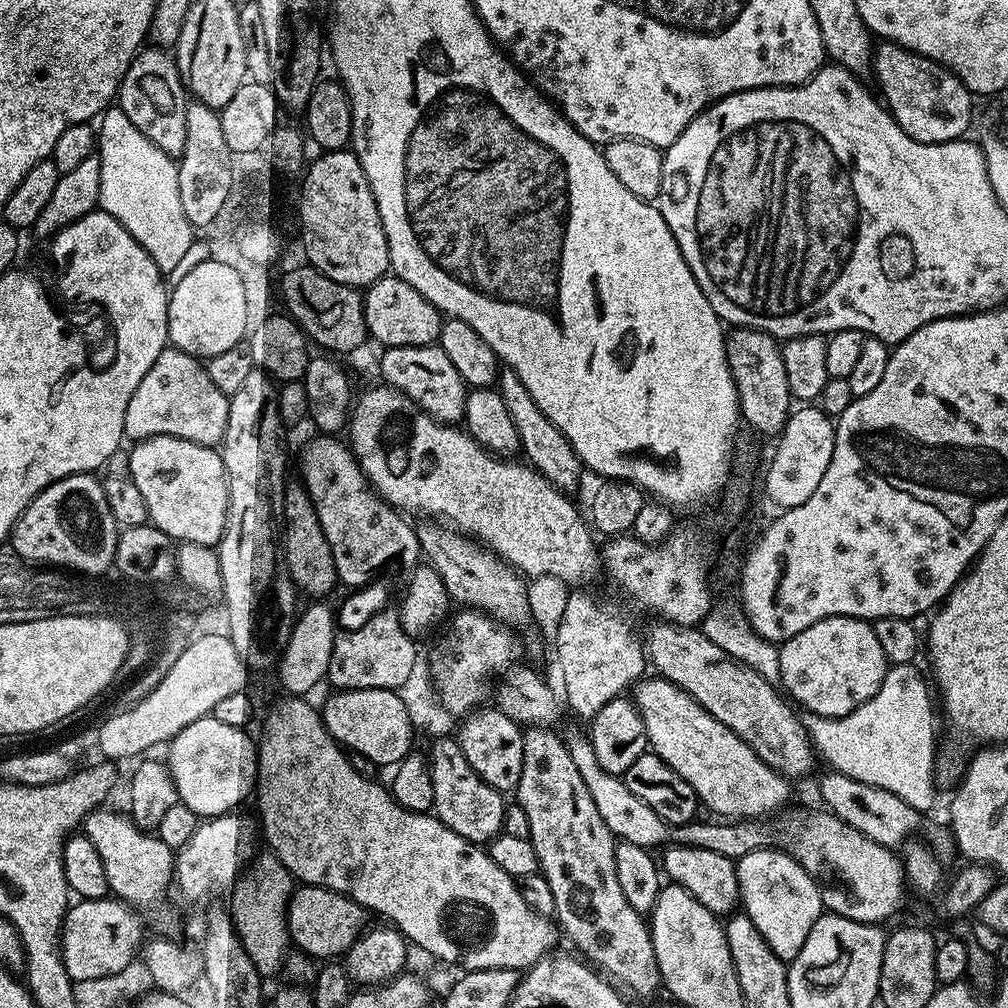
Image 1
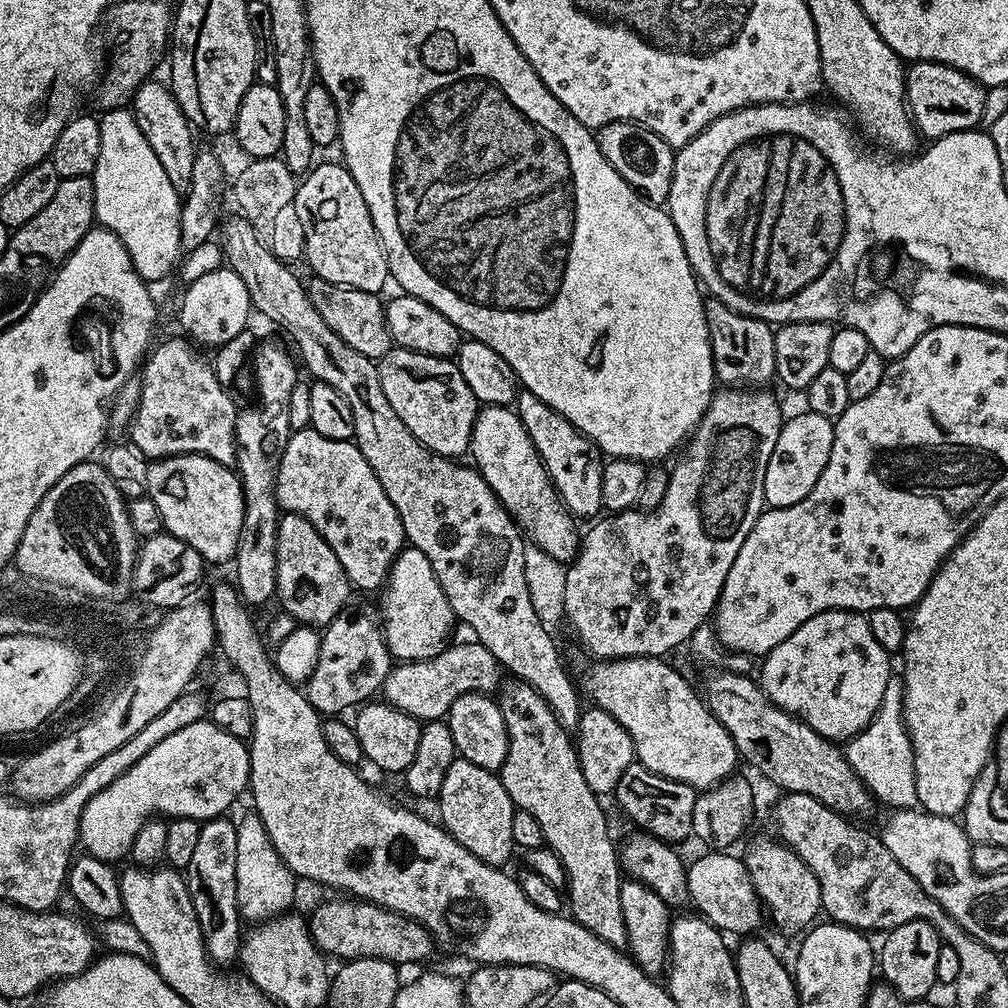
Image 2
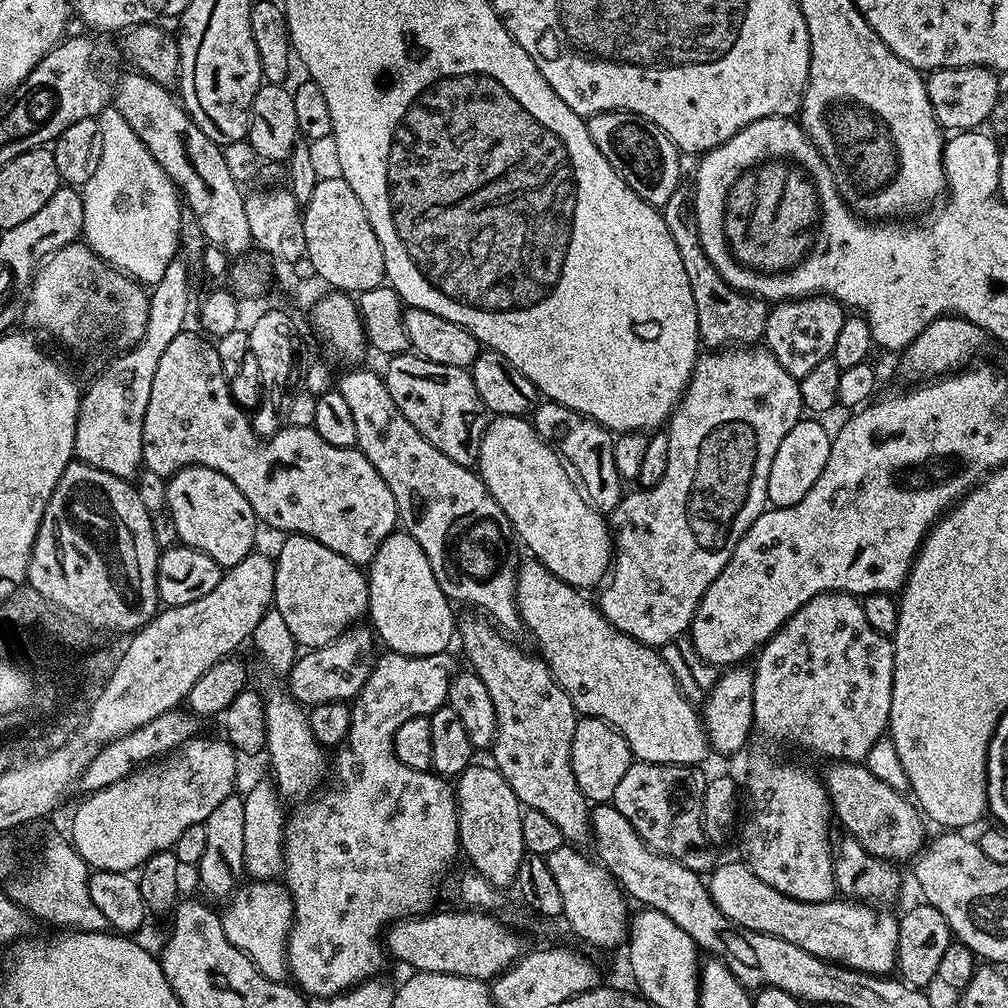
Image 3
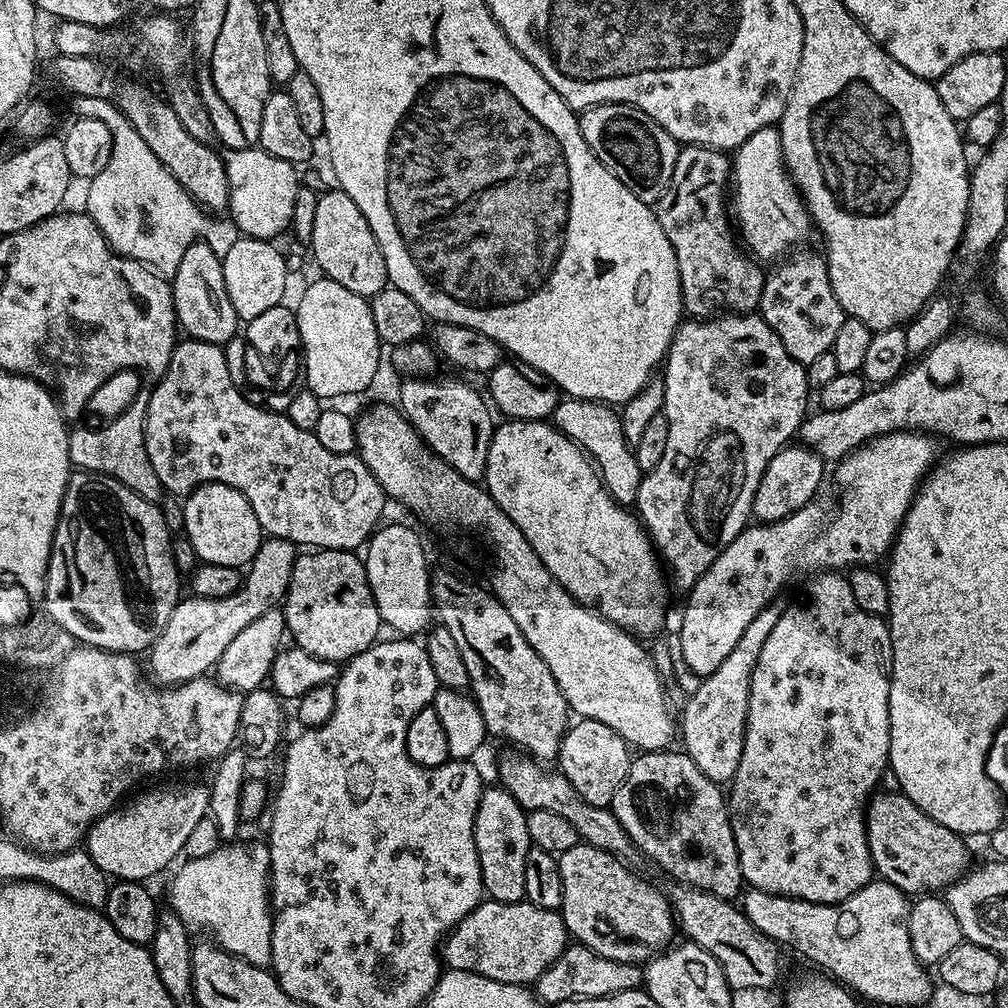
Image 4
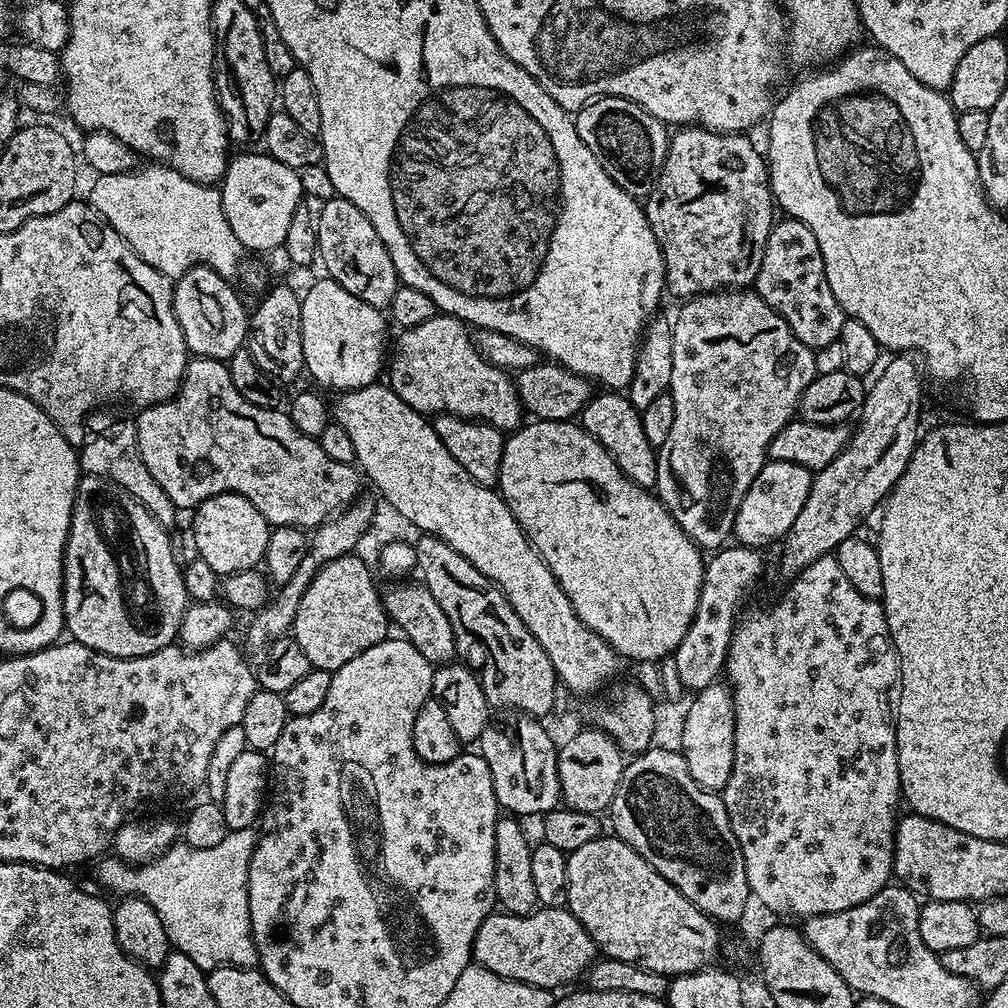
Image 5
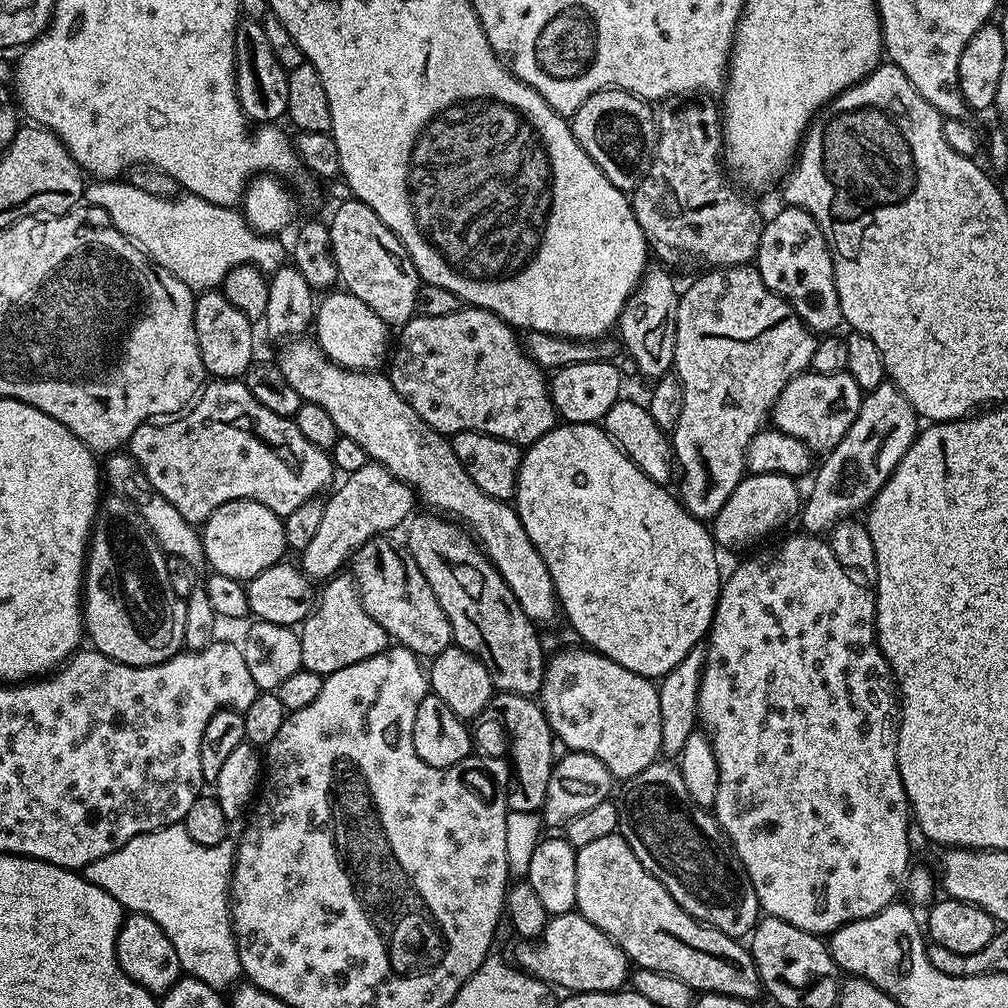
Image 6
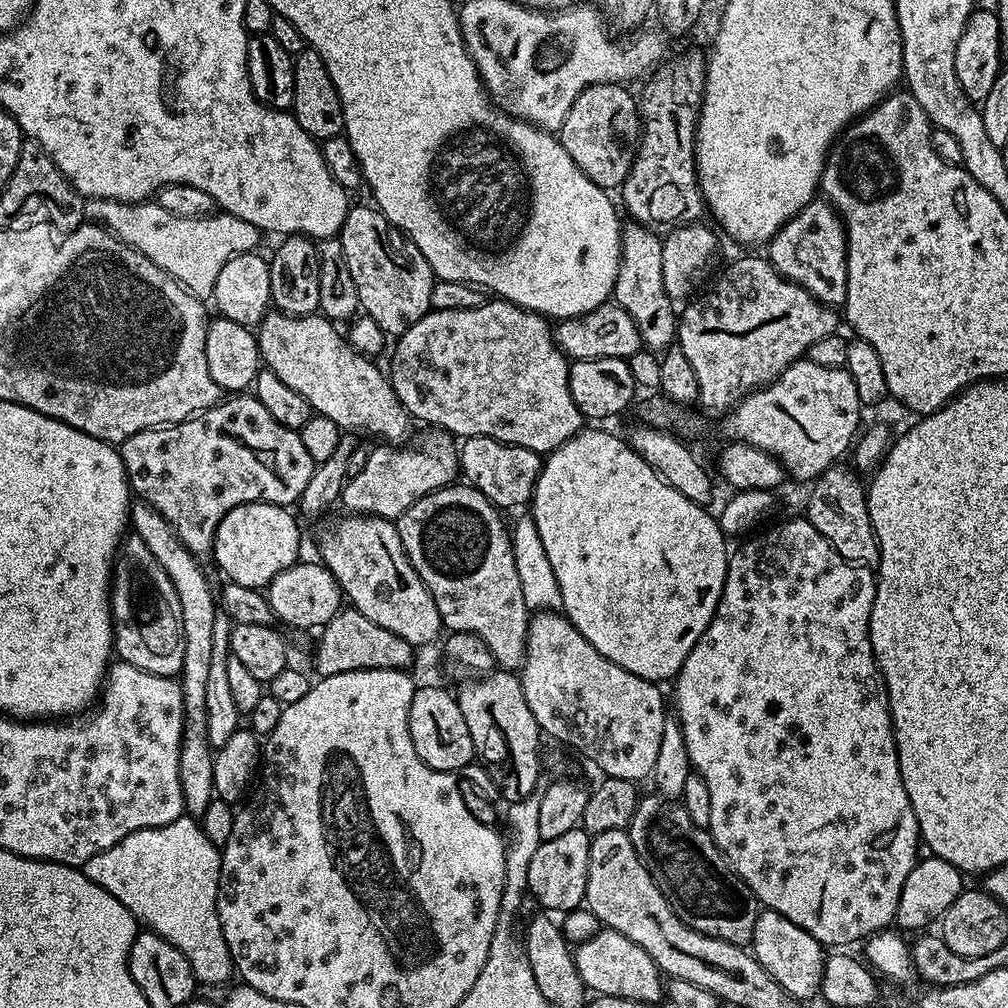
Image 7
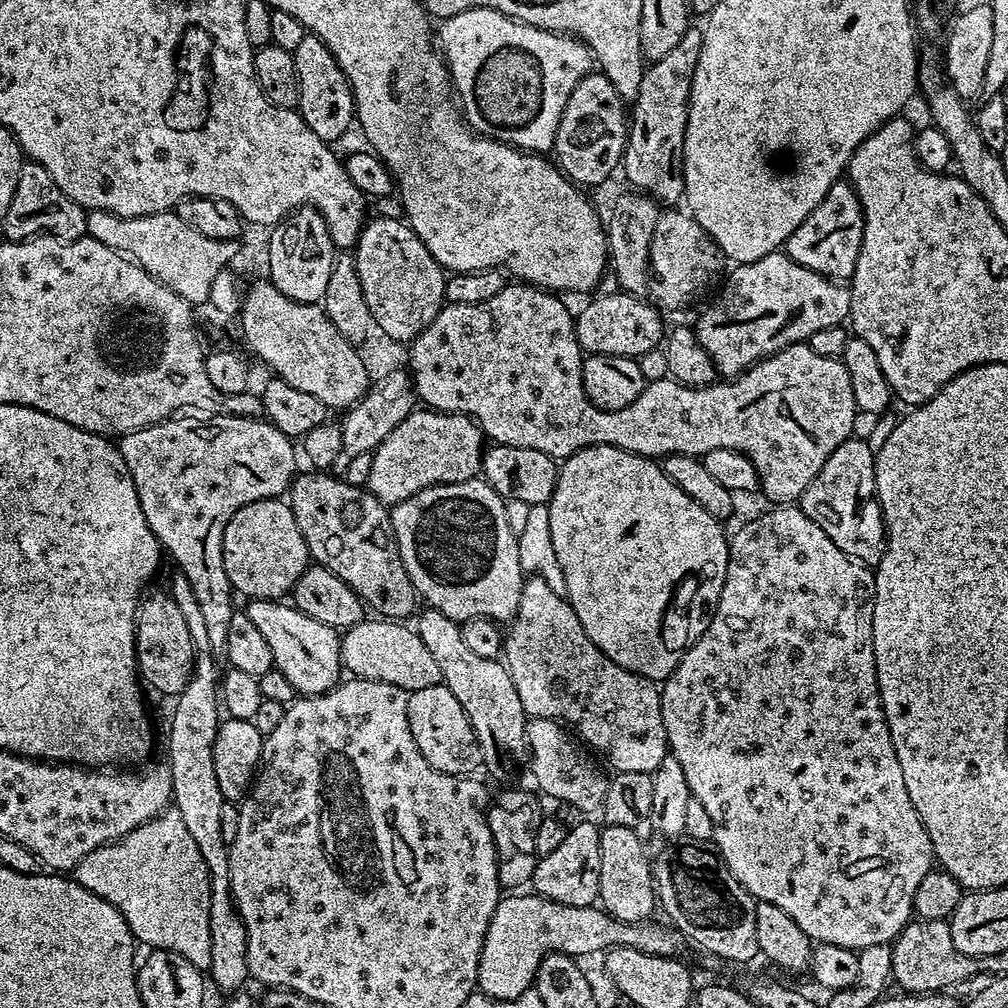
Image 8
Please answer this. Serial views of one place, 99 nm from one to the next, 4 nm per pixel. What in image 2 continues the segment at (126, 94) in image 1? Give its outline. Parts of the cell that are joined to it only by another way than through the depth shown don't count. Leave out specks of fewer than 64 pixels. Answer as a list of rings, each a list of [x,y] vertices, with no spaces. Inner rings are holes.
[[[156,78],[145,80],[132,95],[130,111],[138,122],[138,130],[146,134],[146,142],[150,142],[150,150],[154,150],[158,162],[162,162],[162,170],[165,171],[170,186],[173,186],[175,192],[183,198],[189,192],[198,145],[192,141],[193,125],[188,123],[186,114],[180,109],[171,87],[167,83],[159,84]]]

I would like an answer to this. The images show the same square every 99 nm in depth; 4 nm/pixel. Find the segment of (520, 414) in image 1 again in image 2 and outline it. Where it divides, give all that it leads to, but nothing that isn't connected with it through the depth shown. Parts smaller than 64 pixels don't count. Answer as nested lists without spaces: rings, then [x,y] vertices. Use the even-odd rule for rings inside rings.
[[[521,391],[516,397],[514,410],[520,415],[522,426],[526,426],[526,434],[530,434],[530,442],[534,442],[534,450],[538,450],[565,508],[576,518],[599,517],[604,507],[602,474],[605,461],[598,445],[590,437],[581,434],[558,410],[546,406],[542,398],[530,391]]]

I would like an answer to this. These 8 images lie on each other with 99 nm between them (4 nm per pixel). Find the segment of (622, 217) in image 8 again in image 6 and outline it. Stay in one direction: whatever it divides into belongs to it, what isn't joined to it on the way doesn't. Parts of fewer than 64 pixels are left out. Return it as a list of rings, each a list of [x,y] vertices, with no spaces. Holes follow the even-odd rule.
[[[651,267],[642,275],[639,284],[635,287],[632,296],[625,301],[622,314],[617,317],[617,330],[620,330],[619,339],[624,348],[629,353],[627,354],[631,360],[638,362],[638,370],[640,376],[646,378],[649,376],[649,381],[655,382],[661,376],[667,376],[674,368],[674,342],[677,334],[677,314],[678,302],[680,301],[680,290],[676,288],[673,278],[660,268]]]

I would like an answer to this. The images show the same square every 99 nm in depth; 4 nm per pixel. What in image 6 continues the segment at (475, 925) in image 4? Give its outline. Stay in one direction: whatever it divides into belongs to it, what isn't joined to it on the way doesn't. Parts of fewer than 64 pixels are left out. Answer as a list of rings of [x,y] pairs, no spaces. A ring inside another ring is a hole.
[[[573,910],[571,912],[563,912],[560,916],[553,916],[549,919],[548,925],[545,926],[544,932],[541,936],[535,938],[524,938],[519,941],[520,945],[516,948],[516,960],[514,959],[515,967],[519,968],[522,972],[527,972],[529,976],[536,976],[539,980],[543,980],[549,986],[557,986],[561,984],[562,987],[568,988],[569,993],[574,992],[614,992],[623,989],[630,980],[630,961],[620,947],[608,937],[602,930],[598,930],[598,926],[594,926],[594,922],[590,922],[585,916],[580,915],[579,912]]]

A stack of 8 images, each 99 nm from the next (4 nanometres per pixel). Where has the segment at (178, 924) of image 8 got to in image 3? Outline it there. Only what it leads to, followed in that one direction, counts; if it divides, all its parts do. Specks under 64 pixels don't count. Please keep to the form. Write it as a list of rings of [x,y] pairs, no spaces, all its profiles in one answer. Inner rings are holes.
[[[280,882],[247,883],[241,883],[232,893],[227,901],[228,909],[223,909],[220,925],[222,930],[226,930],[228,941],[238,946],[238,950],[242,950],[242,954],[246,954],[250,962],[254,962],[254,966],[262,975],[271,980],[283,981],[288,976],[288,932],[292,928],[292,895]]]

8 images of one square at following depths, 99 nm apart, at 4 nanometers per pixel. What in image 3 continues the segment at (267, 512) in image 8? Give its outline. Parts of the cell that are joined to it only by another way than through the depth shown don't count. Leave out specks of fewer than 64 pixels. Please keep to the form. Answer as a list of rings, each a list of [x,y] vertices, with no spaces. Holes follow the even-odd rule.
[[[190,466],[167,477],[166,484],[166,512],[172,517],[178,530],[179,543],[210,554],[210,558],[214,558],[214,562],[218,562],[225,570],[242,562],[242,558],[252,553],[258,521],[242,490],[238,490],[238,486],[234,486],[234,482],[226,478],[226,474],[210,470],[206,466]]]

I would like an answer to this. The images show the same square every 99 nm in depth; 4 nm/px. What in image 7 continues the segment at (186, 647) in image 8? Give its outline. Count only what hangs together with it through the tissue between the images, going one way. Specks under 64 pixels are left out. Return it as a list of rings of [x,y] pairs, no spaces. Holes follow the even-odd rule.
[[[135,534],[129,535],[121,543],[120,551],[114,565],[112,581],[112,638],[114,652],[123,663],[138,666],[138,670],[158,674],[159,676],[179,677],[182,670],[182,650],[184,635],[182,634],[182,606],[178,606],[178,594],[174,590],[174,582],[158,566],[154,554],[146,550],[146,542]]]

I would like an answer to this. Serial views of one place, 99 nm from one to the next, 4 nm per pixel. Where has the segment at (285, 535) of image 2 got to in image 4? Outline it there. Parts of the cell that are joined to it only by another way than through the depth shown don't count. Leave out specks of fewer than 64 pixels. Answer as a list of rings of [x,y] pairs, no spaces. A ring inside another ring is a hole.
[[[321,548],[308,550],[297,555],[294,570],[290,574],[290,586],[284,595],[284,626],[291,643],[297,648],[314,654],[314,658],[347,662],[362,654],[367,648],[381,639],[382,621],[374,594],[367,582],[364,561],[355,551],[343,548]]]

